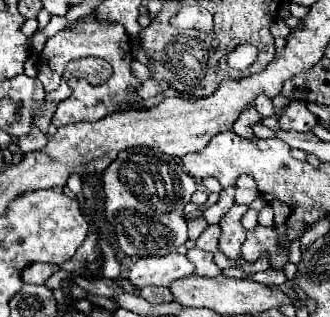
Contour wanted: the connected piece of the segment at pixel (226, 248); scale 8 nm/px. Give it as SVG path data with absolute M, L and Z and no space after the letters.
M233 204L231 210L221 218L219 226L221 226L221 236L219 236L219 250L231 260L235 260L241 256L239 248L245 240L247 230L241 226L241 216L247 212L247 206L239 206Z

